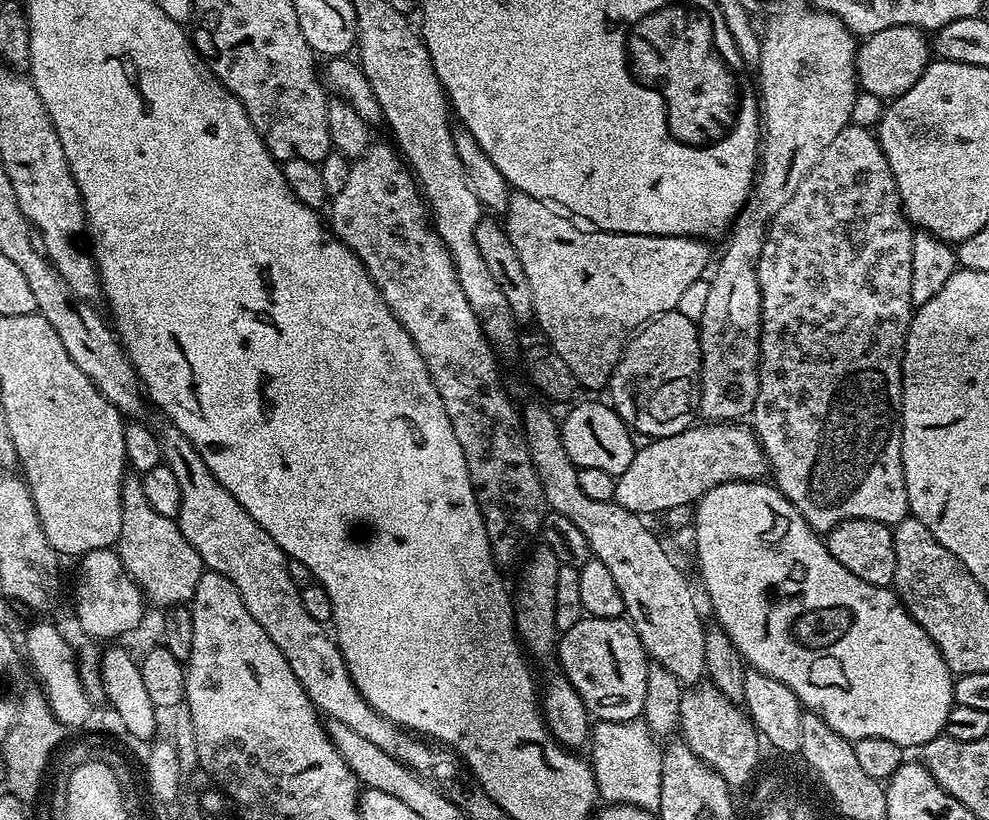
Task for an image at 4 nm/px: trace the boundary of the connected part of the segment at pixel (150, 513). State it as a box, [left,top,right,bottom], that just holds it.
[118,475,206,606]

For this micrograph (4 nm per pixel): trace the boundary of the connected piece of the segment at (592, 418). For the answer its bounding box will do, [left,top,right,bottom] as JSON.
[560,400,638,476]

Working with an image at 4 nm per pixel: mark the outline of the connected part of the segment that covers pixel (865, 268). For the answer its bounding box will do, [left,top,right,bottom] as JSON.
[750,122,914,534]

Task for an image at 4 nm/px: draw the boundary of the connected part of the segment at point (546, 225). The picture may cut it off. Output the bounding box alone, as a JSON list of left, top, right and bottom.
[502,191,709,389]

